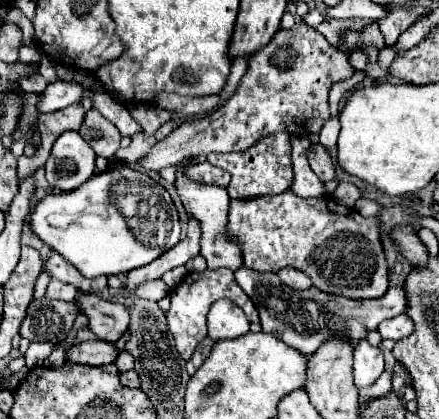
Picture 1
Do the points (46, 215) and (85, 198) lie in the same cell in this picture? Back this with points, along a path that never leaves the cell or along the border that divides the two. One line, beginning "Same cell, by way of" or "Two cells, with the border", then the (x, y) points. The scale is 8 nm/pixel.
Same cell, by way of (64, 202)

